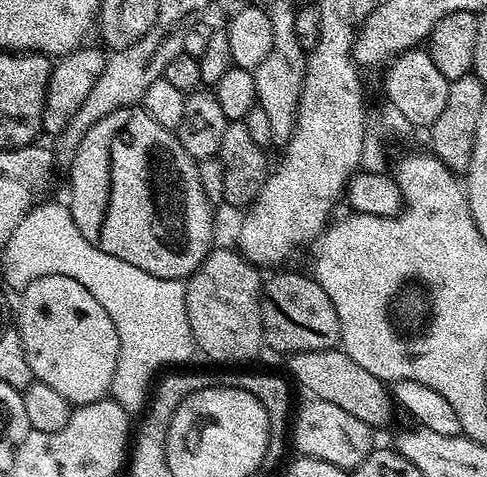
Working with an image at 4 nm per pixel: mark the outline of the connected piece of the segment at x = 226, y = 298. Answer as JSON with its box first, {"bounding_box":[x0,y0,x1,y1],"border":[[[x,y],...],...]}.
{"bounding_box":[185,247,264,366],"border":[[[212,247],[211,252],[201,262],[194,274],[185,283],[185,310],[189,318],[189,330],[195,339],[195,347],[211,360],[220,360],[223,366],[239,366],[242,360],[251,360],[259,351],[264,351],[263,323],[261,322],[261,302],[263,301],[263,280],[260,269],[243,257],[242,252],[231,248]]]}

